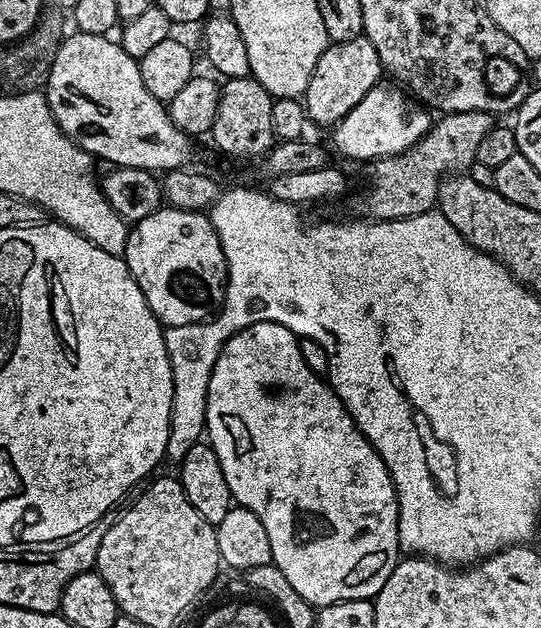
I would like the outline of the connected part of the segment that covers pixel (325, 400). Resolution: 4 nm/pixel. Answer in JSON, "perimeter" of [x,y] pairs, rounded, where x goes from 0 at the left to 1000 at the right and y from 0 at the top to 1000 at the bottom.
{"perimeter":[[[466,514],[451,521],[447,527],[436,527],[409,551],[405,568],[394,583],[386,624],[383,626],[383,664],[379,683],[383,704],[397,715],[397,728],[405,728],[405,740],[412,740],[412,760],[420,760],[420,779],[429,799],[440,807],[453,807],[479,830],[486,830],[486,842],[494,842],[494,861],[501,861],[501,881],[505,882],[505,901],[538,925],[538,938],[560,951],[560,957],[579,962],[591,970],[643,954],[689,954],[708,938],[715,919],[730,906],[738,893],[741,863],[734,854],[738,836],[738,804],[734,803],[734,780],[723,766],[723,753],[715,740],[708,740],[708,728],[701,728],[678,696],[656,677],[656,670],[645,661],[645,653],[634,645],[634,639],[608,615],[595,599],[586,597],[571,586],[567,575],[560,575],[560,562],[549,548],[551,535],[532,527],[514,514]]]}

